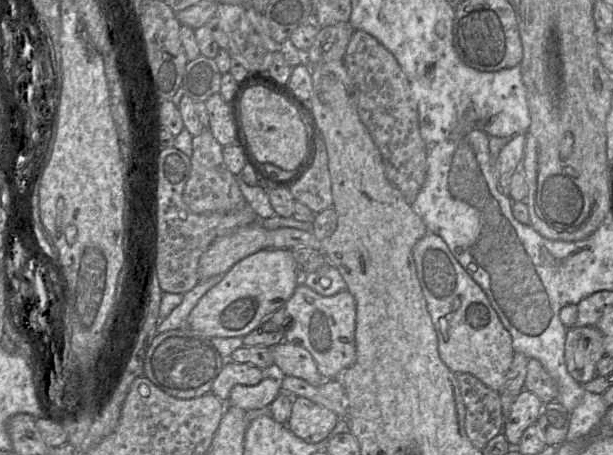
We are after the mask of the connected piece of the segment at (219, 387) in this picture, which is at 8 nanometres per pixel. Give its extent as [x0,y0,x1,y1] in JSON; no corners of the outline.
[211,362,266,402]

